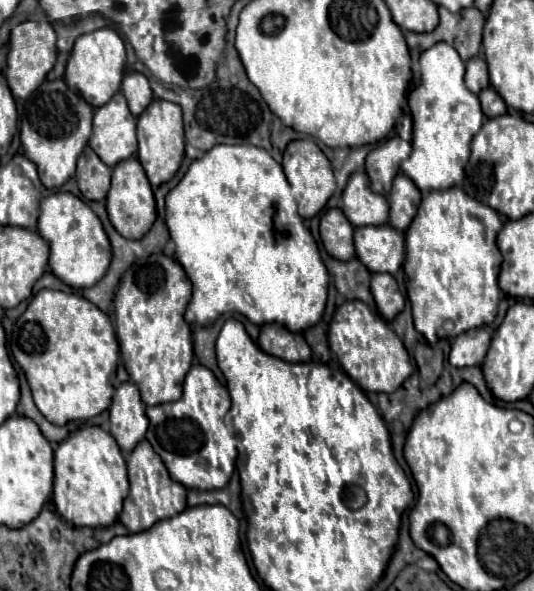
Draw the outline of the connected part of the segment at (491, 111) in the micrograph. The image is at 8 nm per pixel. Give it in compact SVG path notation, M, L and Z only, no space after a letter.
M491 87L483 89L483 93L479 93L479 101L481 101L481 109L483 109L485 117L489 117L489 119L507 113L505 101Z

